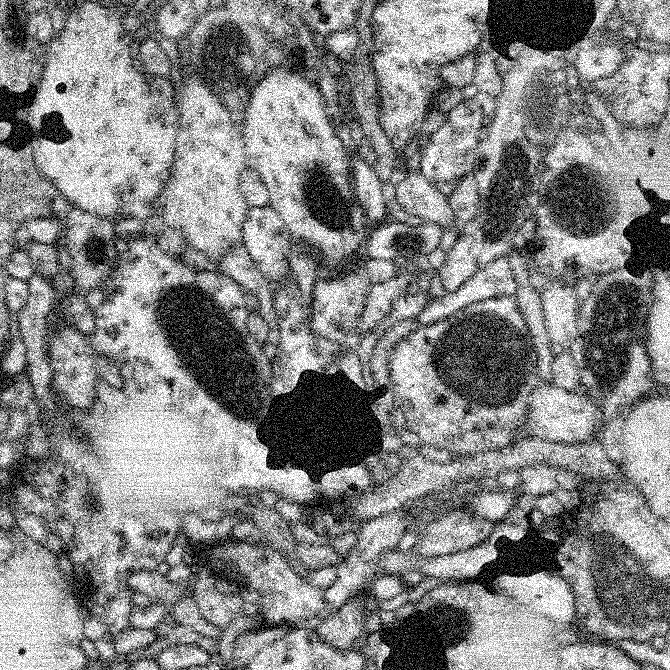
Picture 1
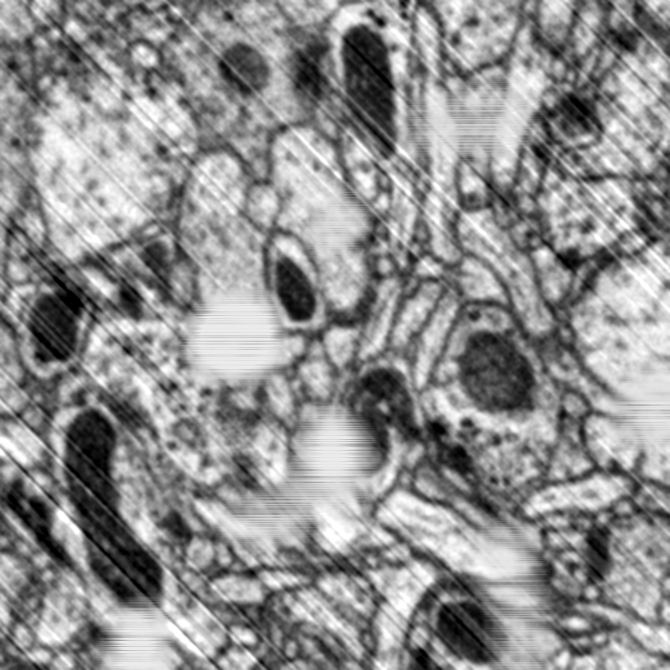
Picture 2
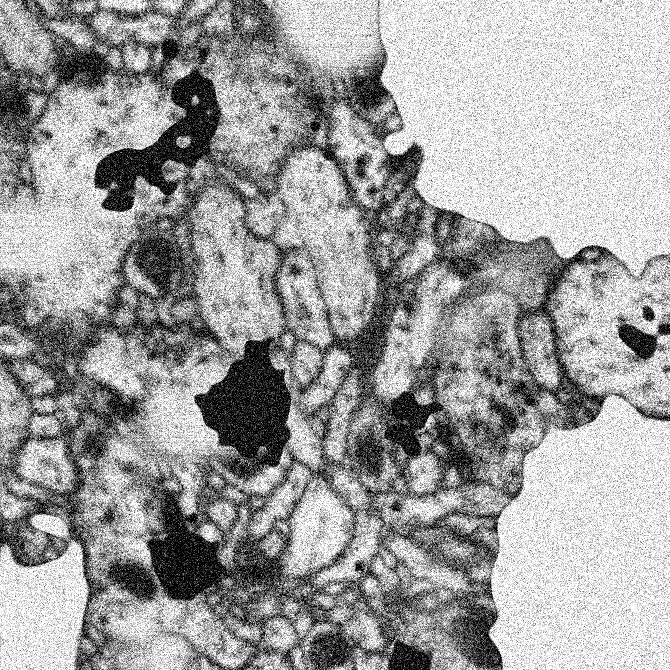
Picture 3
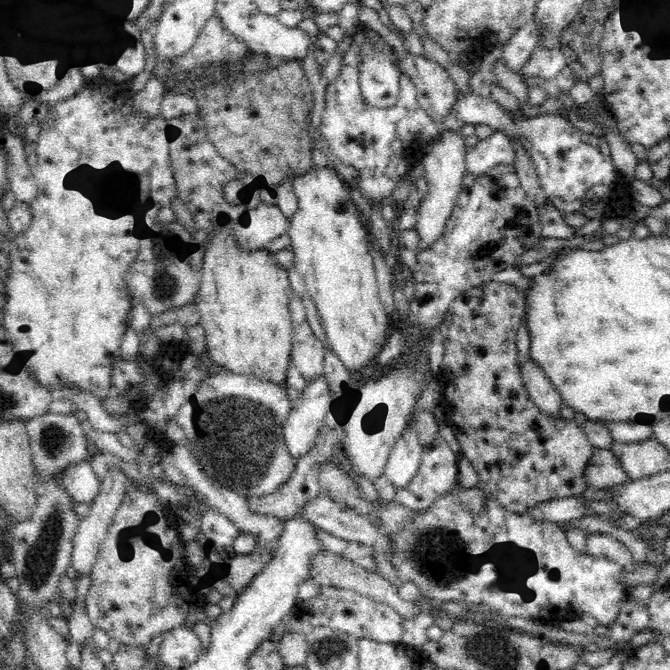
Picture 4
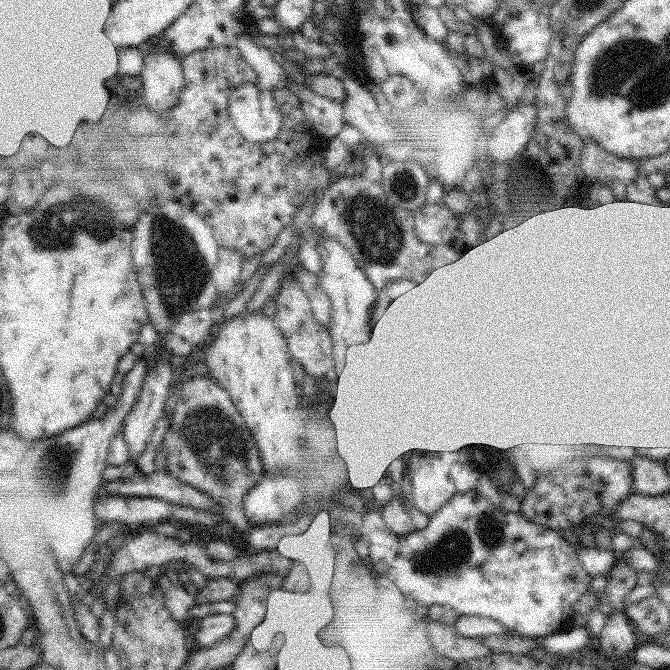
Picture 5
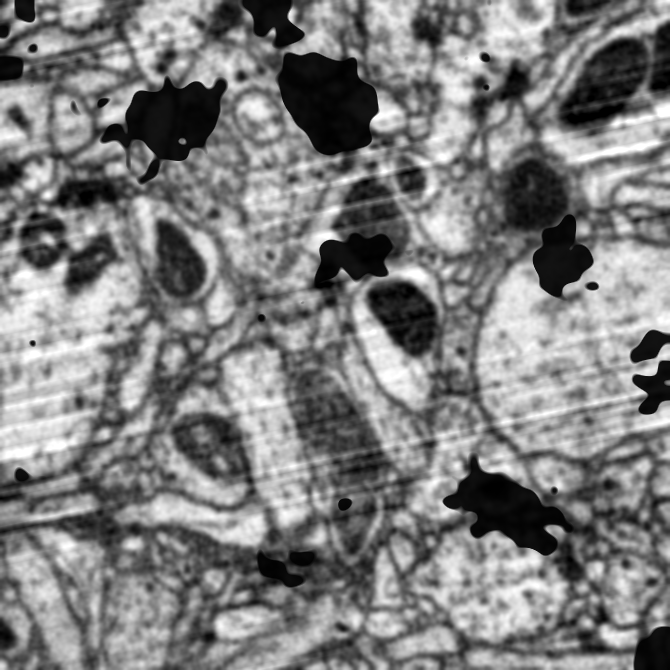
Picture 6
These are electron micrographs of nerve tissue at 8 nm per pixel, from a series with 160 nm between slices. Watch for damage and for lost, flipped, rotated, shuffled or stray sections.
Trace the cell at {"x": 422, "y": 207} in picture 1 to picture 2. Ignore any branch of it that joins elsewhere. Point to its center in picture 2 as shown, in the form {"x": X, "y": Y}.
{"x": 476, "y": 229}

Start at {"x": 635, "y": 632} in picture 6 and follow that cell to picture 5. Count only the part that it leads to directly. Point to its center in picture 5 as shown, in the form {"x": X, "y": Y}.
{"x": 570, "y": 640}

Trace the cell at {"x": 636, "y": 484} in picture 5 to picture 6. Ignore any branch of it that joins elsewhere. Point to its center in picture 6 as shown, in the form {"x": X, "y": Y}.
{"x": 668, "y": 482}

